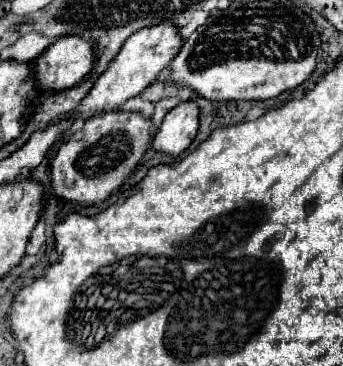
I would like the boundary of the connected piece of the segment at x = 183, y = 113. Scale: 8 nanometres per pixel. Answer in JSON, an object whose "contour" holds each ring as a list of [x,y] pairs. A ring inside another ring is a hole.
{"contour":[[[184,101],[170,109],[152,139],[154,153],[178,157],[184,153],[198,131],[198,107],[194,101]]]}

